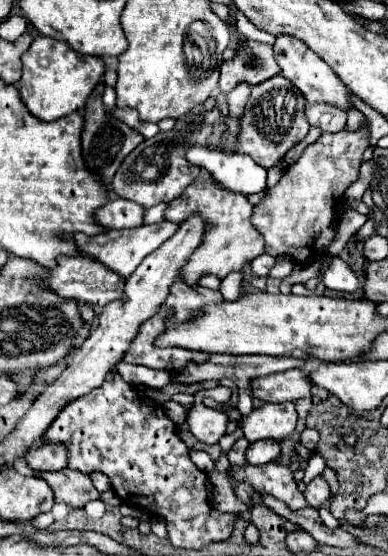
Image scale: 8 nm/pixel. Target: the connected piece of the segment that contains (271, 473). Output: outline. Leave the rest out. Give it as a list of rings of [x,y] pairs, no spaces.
[[[270,462],[268,465],[254,467],[254,465],[246,463],[244,467],[230,469],[230,477],[234,481],[252,485],[260,493],[274,495],[276,499],[284,501],[292,511],[306,507],[304,493],[298,491],[298,487],[294,483],[293,472],[286,465]]]

